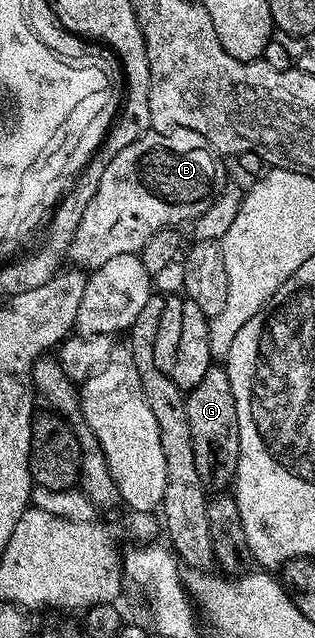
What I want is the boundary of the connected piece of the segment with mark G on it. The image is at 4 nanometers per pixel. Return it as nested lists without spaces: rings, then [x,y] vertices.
[[[214,365],[207,369],[203,381],[195,385],[185,395],[185,408],[187,409],[187,425],[191,425],[191,445],[195,453],[195,470],[199,472],[199,481],[210,492],[221,493],[225,487],[234,482],[237,477],[237,466],[239,465],[239,417],[235,409],[235,393],[231,389],[231,381],[227,377],[224,366]]]

